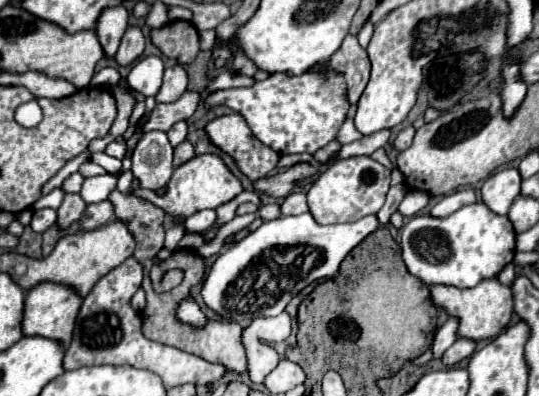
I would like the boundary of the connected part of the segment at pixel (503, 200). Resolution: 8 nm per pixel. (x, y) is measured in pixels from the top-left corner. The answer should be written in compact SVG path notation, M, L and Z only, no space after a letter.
M507 167L493 173L481 187L483 203L499 215L507 215L519 191L521 191L521 175L519 175L519 169L515 167Z

